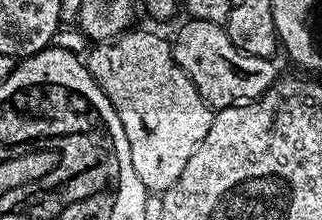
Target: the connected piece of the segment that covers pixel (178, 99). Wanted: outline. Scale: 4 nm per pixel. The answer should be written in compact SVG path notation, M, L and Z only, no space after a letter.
M131 28L125 34L119 34L117 38L112 38L108 42L97 43L93 49L85 55L85 64L90 70L90 75L96 80L96 84L100 84L104 96L108 96L116 116L120 116L120 124L124 124L124 136L128 136L128 152L132 152L132 168L136 168L136 176L140 176L140 180L146 185L147 191L165 192L172 184L176 184L180 172L184 172L184 164L188 164L188 160L192 160L192 152L196 152L196 148L200 146L204 136L208 136L208 128L212 124L215 111L202 99L196 84L192 84L192 80L184 72L184 68L180 68L180 64L176 64L171 43L167 39L165 42L160 35L153 34L150 30Z

